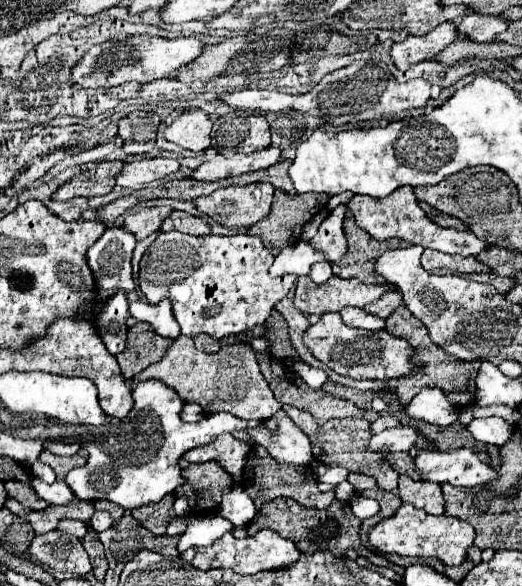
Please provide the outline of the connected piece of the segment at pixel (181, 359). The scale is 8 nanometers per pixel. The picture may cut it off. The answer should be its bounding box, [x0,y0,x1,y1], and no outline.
[132,334,282,420]

